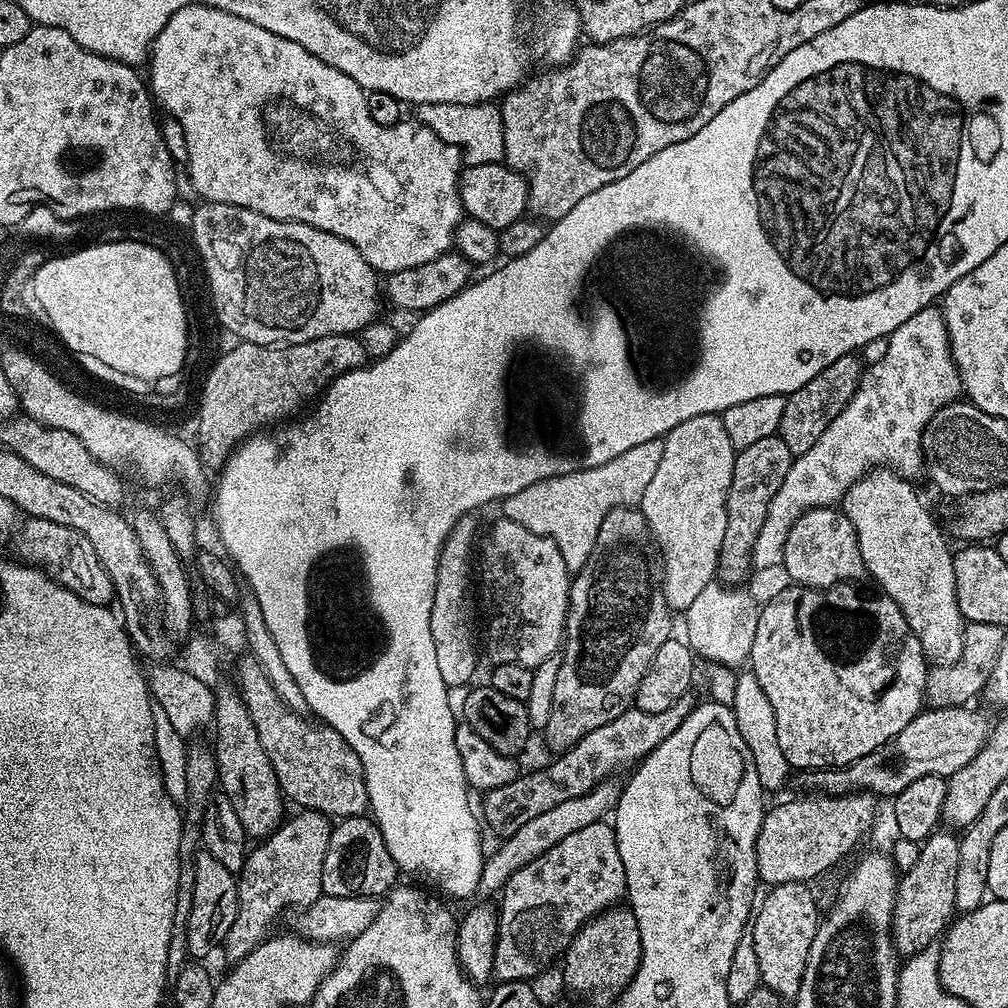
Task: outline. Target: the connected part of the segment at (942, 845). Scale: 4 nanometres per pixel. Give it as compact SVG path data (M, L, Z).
M937 830L920 845L918 862L908 872L899 877L896 885L896 905L892 915L892 944L901 957L909 958L924 948L933 947L941 939L942 933L951 925L955 906L955 879L957 877L958 850L961 837L952 830Z

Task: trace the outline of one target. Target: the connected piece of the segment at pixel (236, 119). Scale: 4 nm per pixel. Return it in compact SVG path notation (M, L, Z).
M193 2L190 6L182 6L178 14L162 26L158 38L154 38L150 55L146 61L146 80L155 103L165 108L167 115L177 120L186 136L189 160L186 165L188 176L192 179L192 188L204 202L242 206L246 210L254 210L258 214L266 214L266 218L275 220L293 220L306 226L314 226L318 230L326 230L338 238L348 240L370 262L377 273L387 274L398 270L410 270L414 266L422 266L422 262L434 262L442 254L453 247L456 239L456 228L465 215L460 205L460 174L462 171L462 153L453 144L444 144L425 124L412 118L401 119L392 128L378 126L374 118L370 118L368 98L363 88L350 78L350 74L342 74L342 70L334 70L334 66L326 66L322 58L314 58L310 50L298 46L290 38L282 38L282 34L270 34L270 30L262 30L262 26L254 26L254 22L246 22L246 18L238 18L238 14L230 14L226 10L218 10L206 6L203 2Z

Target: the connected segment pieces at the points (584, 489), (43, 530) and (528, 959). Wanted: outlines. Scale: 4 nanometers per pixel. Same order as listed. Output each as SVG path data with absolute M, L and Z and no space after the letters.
M663 439L641 442L602 466L534 482L534 486L526 486L526 490L505 498L503 515L518 522L518 526L526 526L526 530L554 541L558 550L562 550L569 573L575 574L586 566L603 519L616 507L640 501L658 471L663 450Z
M25 519L25 524L19 525L20 533L16 536L16 552L25 564L33 565L40 571L58 581L63 588L68 588L78 594L86 602L94 602L105 606L111 605L114 600L112 583L106 570L98 560L94 546L78 530L70 530L70 526L58 526L58 522L49 520Z
M599 820L590 826L577 830L574 834L562 838L562 842L558 842L558 846L550 846L550 850L546 850L546 854L542 854L538 858L534 858L532 862L526 862L526 866L522 866L517 870L511 878L504 883L502 891L499 893L498 901L498 938L496 939L496 949L494 950L494 968L493 973L497 981L506 980L527 980L531 981L532 976L539 974L543 968L548 968L552 964L552 959L559 957L570 946L570 942L574 938L574 934L578 934L578 930L587 920L593 920L599 912L605 912L607 908L617 907L625 899L628 887L626 886L626 870L622 866L622 858L618 858L618 842L616 841L616 829L611 823Z

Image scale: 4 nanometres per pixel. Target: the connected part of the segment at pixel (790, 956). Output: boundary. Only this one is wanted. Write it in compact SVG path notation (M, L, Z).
M782 882L773 884L767 895L763 911L758 920L751 922L754 951L758 958L760 983L763 987L774 990L781 1001L795 1001L806 974L806 958L810 958L810 945L814 934L820 928L822 912L816 909L816 896L807 883Z

